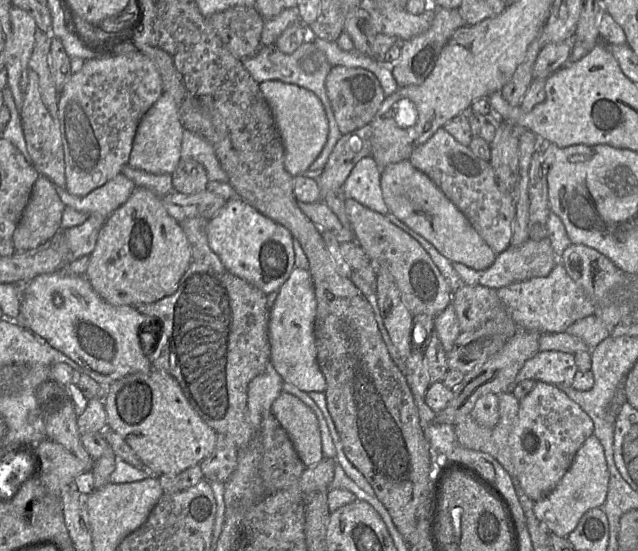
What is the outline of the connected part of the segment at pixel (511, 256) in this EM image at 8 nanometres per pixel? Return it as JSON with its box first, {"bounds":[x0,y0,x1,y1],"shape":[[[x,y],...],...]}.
{"bounds":[452,237,559,289],"shape":[[[546,237],[539,241],[528,239],[520,245],[510,244],[507,249],[497,254],[494,263],[484,270],[476,270],[458,262],[452,262],[452,265],[464,284],[498,289],[531,278],[547,276],[558,261],[559,258],[555,255],[551,242]]]}

